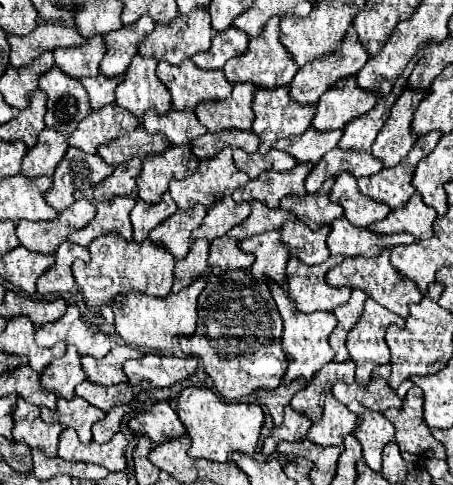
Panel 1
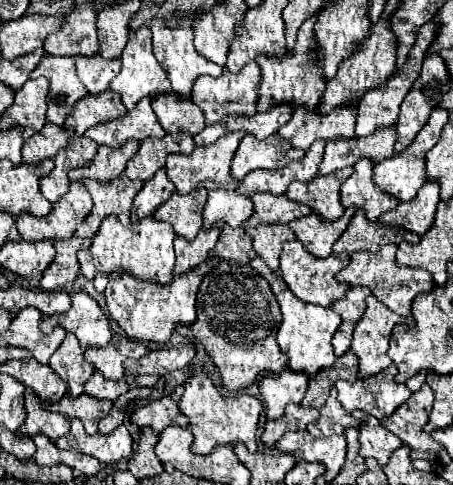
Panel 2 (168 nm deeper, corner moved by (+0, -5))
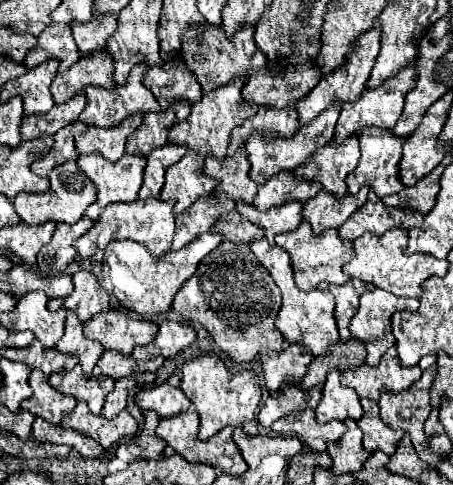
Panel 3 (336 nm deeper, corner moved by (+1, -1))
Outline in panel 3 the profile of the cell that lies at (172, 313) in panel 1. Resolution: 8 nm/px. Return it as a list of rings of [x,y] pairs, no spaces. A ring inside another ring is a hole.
[[[207,232],[199,236],[197,240],[193,240],[191,244],[187,244],[185,248],[177,252],[169,252],[161,258],[155,258],[145,250],[145,246],[133,240],[127,240],[127,242],[117,240],[105,248],[105,256],[101,262],[103,280],[111,284],[111,294],[119,300],[119,304],[125,310],[151,320],[165,314],[171,308],[171,302],[177,290],[181,290],[183,282],[195,274],[201,258],[205,258],[205,254],[209,254],[209,250],[215,250],[221,242],[223,242],[221,234]]]

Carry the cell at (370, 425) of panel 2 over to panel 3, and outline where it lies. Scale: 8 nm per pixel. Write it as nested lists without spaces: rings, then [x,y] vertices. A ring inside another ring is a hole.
[[[361,400],[363,406],[363,416],[361,420],[357,420],[357,426],[363,430],[363,448],[367,452],[385,452],[387,456],[391,456],[403,436],[403,432],[391,430],[389,426],[385,426],[379,418],[379,406],[373,400]]]

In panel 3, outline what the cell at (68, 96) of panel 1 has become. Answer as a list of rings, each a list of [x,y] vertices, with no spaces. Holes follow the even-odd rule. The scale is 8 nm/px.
[[[51,22],[41,34],[39,34],[39,44],[33,52],[25,56],[25,66],[33,68],[49,58],[59,60],[59,74],[63,70],[69,70],[79,60],[79,50],[75,46],[75,40],[71,36],[71,28],[67,24]]]

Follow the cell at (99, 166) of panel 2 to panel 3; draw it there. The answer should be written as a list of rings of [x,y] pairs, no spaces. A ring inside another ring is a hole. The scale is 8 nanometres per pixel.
[[[135,114],[113,128],[89,126],[85,134],[75,138],[77,152],[79,154],[101,154],[103,158],[109,158],[109,162],[119,162],[121,156],[125,154],[127,136],[133,134],[133,130],[137,130],[141,122],[143,122],[143,116]]]

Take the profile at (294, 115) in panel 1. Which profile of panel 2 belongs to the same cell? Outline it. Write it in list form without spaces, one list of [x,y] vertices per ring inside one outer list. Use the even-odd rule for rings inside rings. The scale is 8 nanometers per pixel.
[[[318,14],[306,18],[306,22],[300,26],[296,44],[292,52],[288,52],[286,58],[276,58],[276,56],[264,56],[260,54],[256,58],[260,70],[262,70],[262,82],[258,88],[258,110],[266,110],[268,106],[276,106],[276,102],[294,102],[294,108],[300,104],[306,104],[310,108],[316,108],[322,96],[322,90],[326,86],[324,82],[324,72],[322,72],[322,62],[318,58],[318,48],[314,40],[314,22],[318,20]]]

